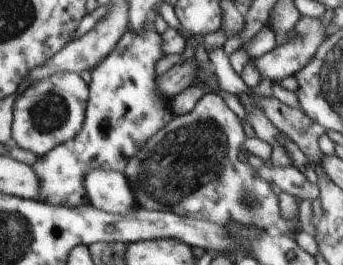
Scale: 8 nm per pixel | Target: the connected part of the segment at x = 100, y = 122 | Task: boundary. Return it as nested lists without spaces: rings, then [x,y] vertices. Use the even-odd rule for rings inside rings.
[[[151,17],[141,32],[127,30],[113,51],[91,71],[89,82],[91,97],[88,101],[84,128],[80,135],[75,136],[67,144],[56,147],[52,152],[39,156],[31,166],[40,181],[40,194],[37,200],[54,206],[67,207],[91,204],[88,189],[85,187],[88,173],[94,170],[115,170],[125,173],[129,160],[137,156],[156,133],[176,118],[171,113],[171,105],[169,105],[171,99],[167,99],[158,88],[159,76],[155,67],[165,57],[165,53],[163,53],[163,39],[159,31],[153,27],[153,20]]]

